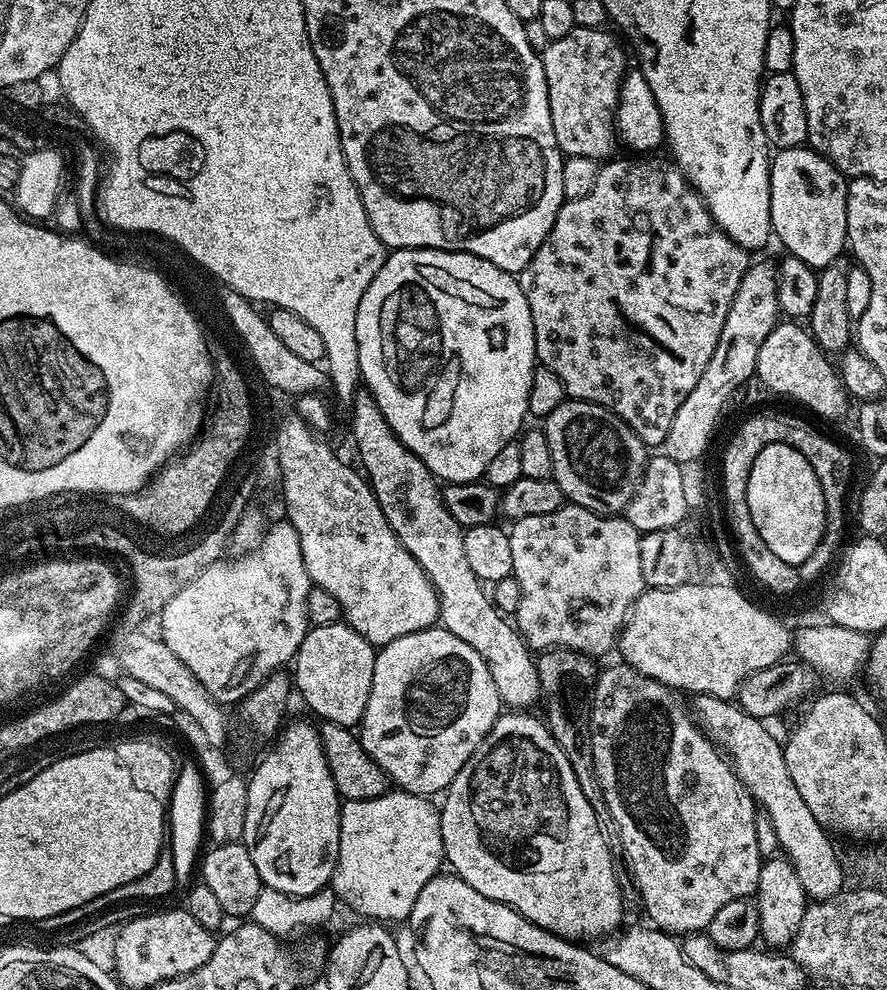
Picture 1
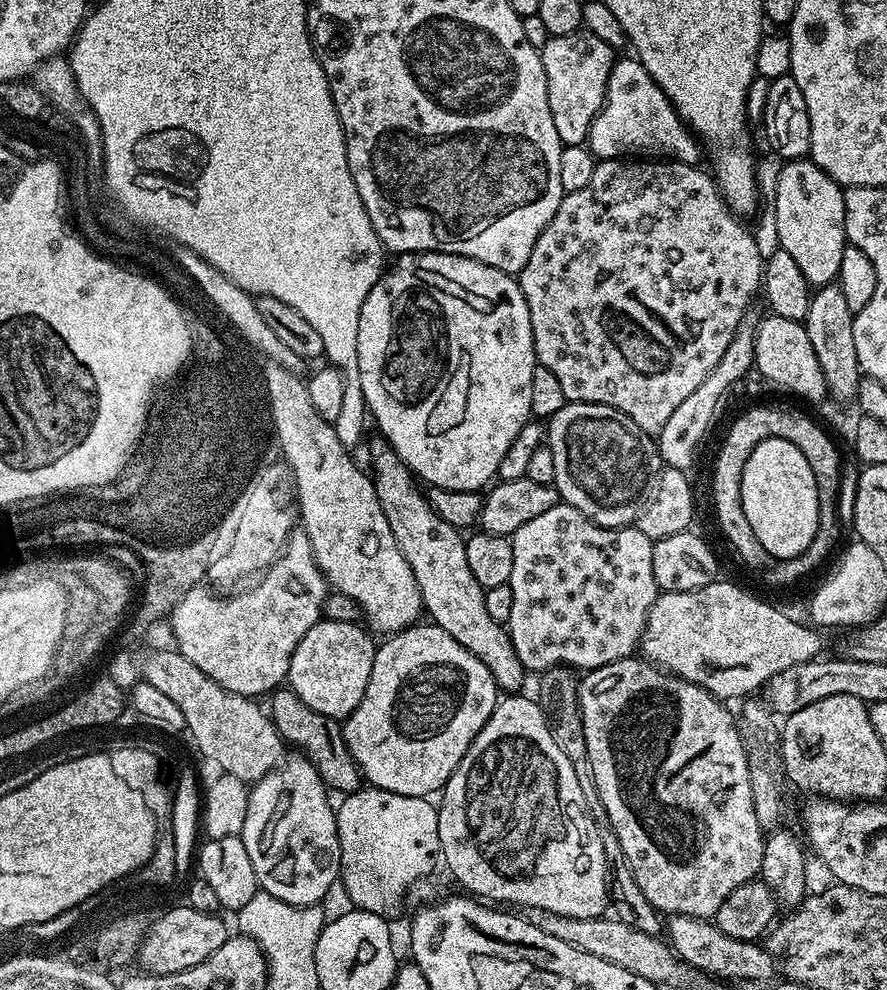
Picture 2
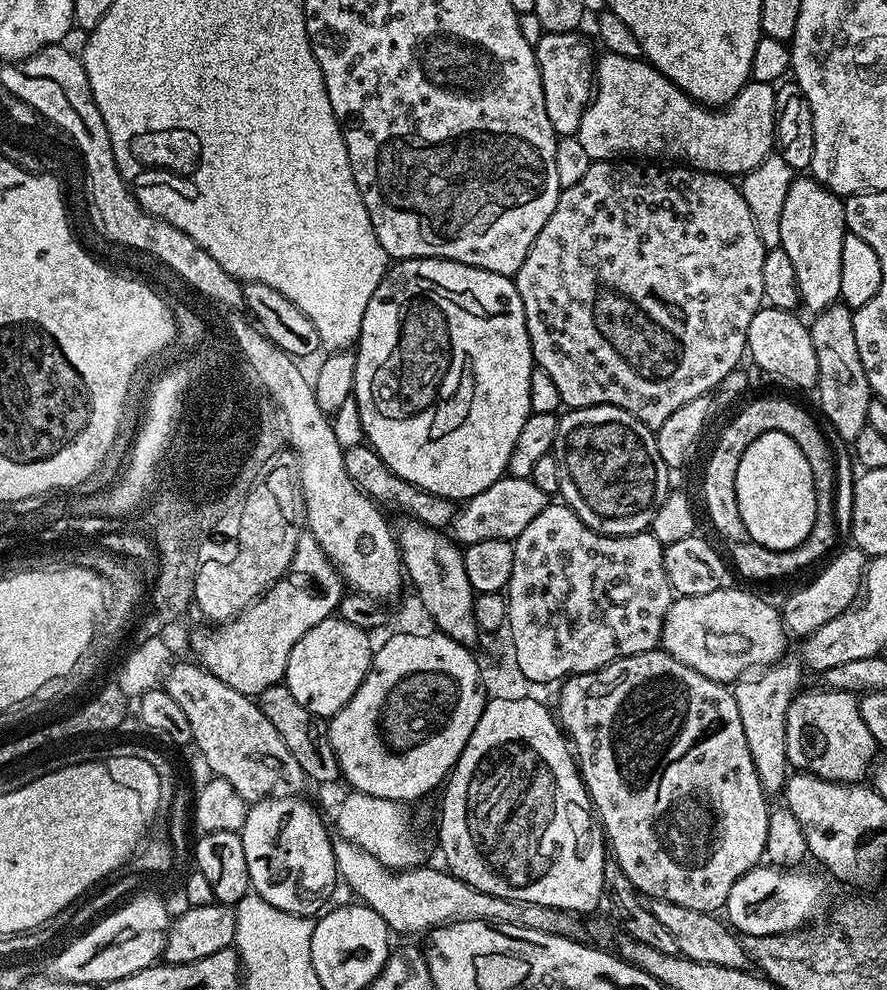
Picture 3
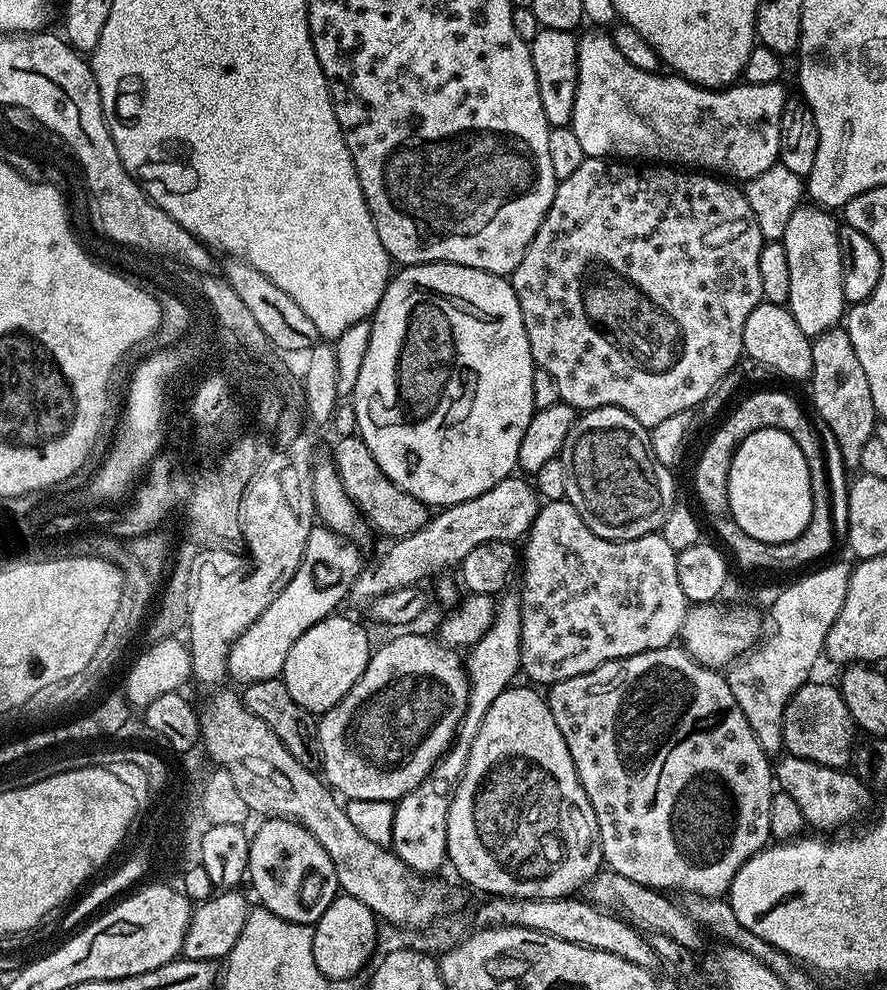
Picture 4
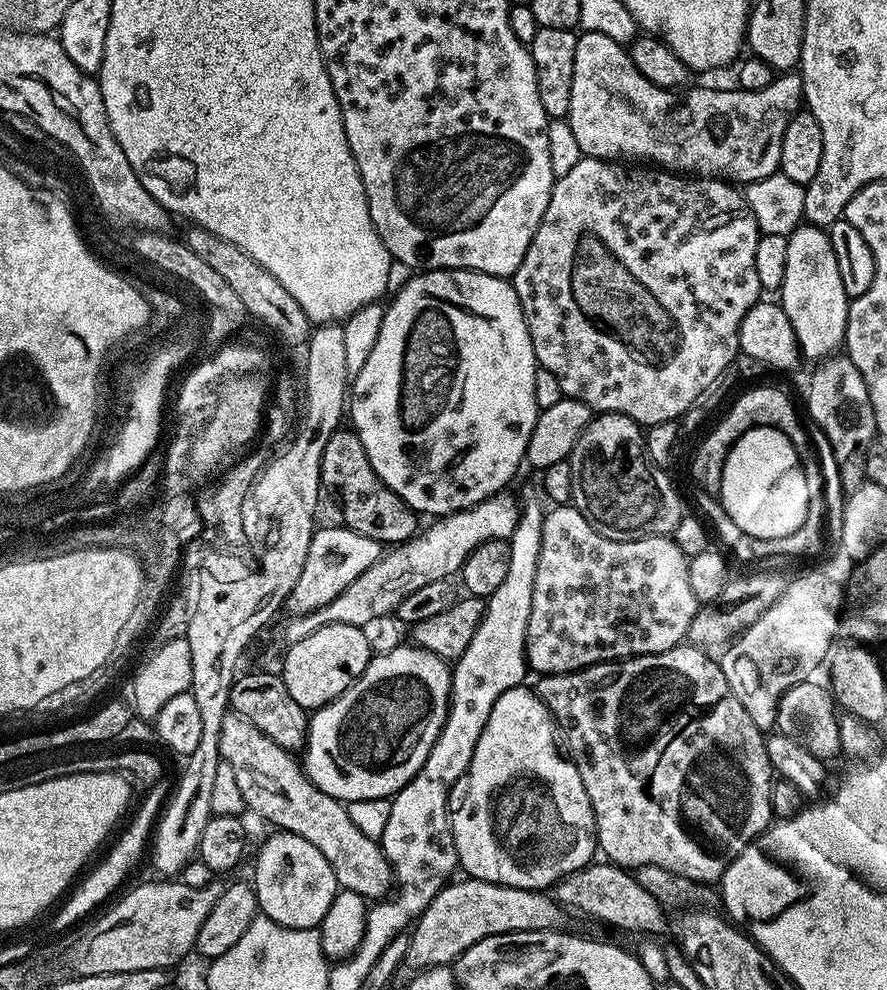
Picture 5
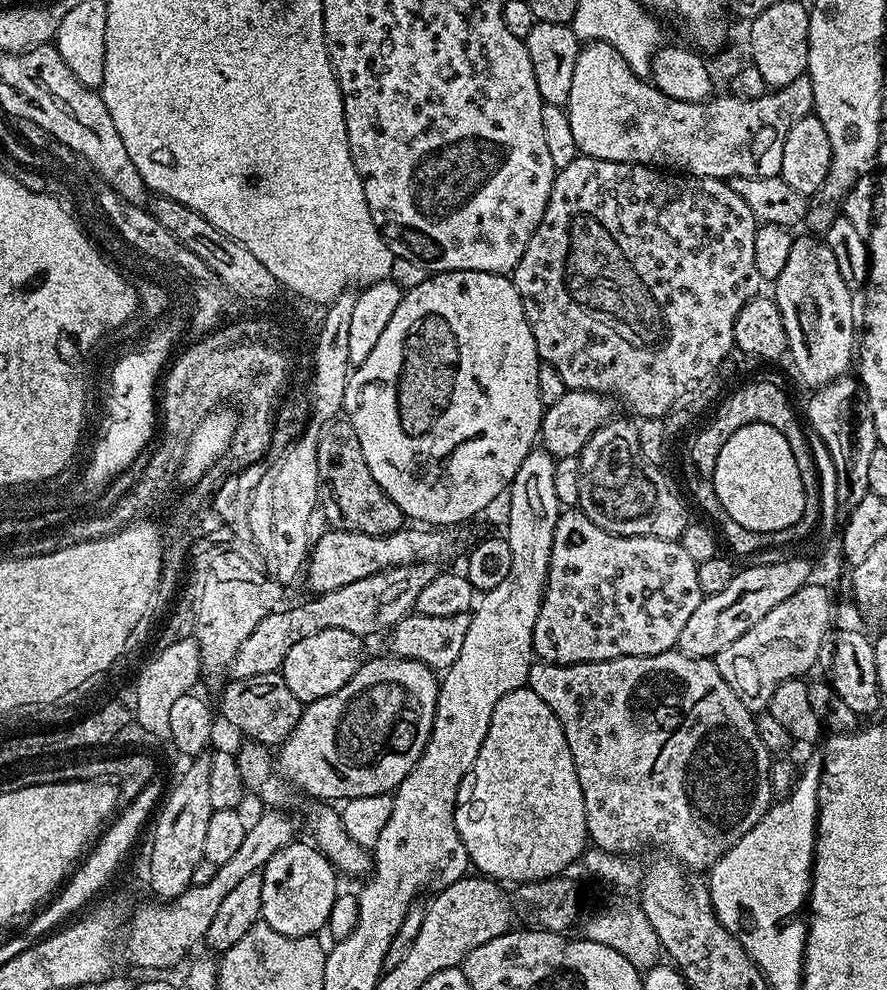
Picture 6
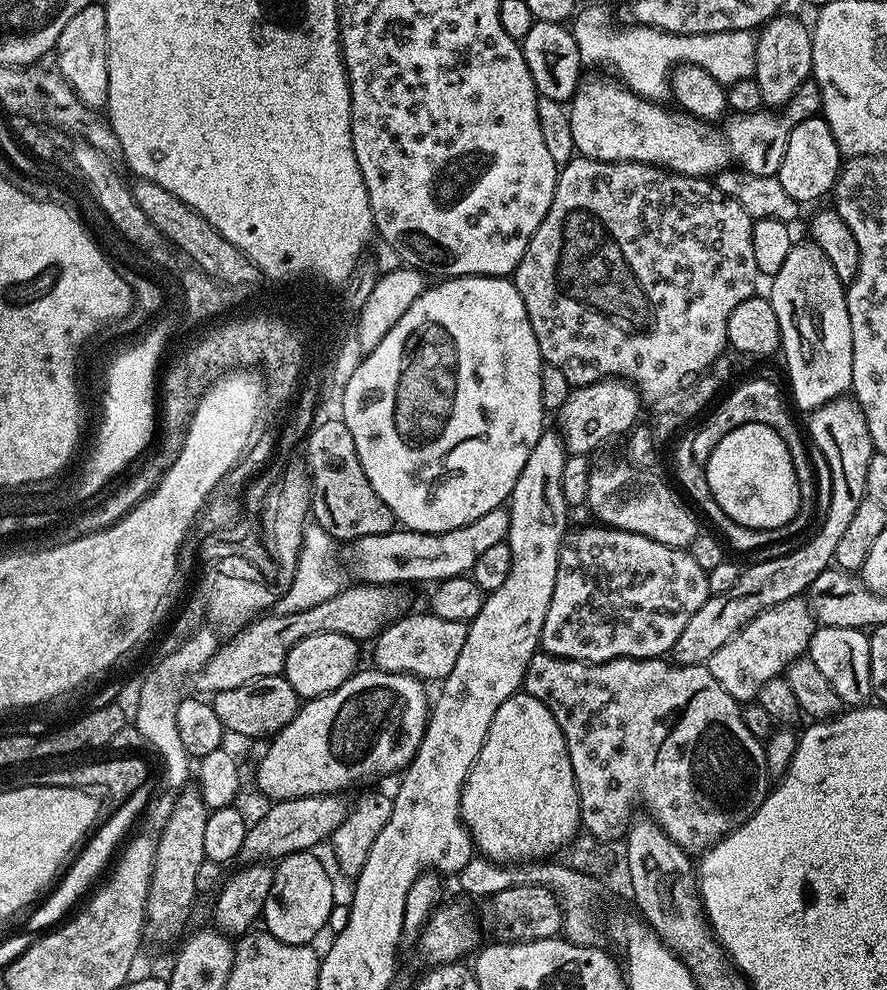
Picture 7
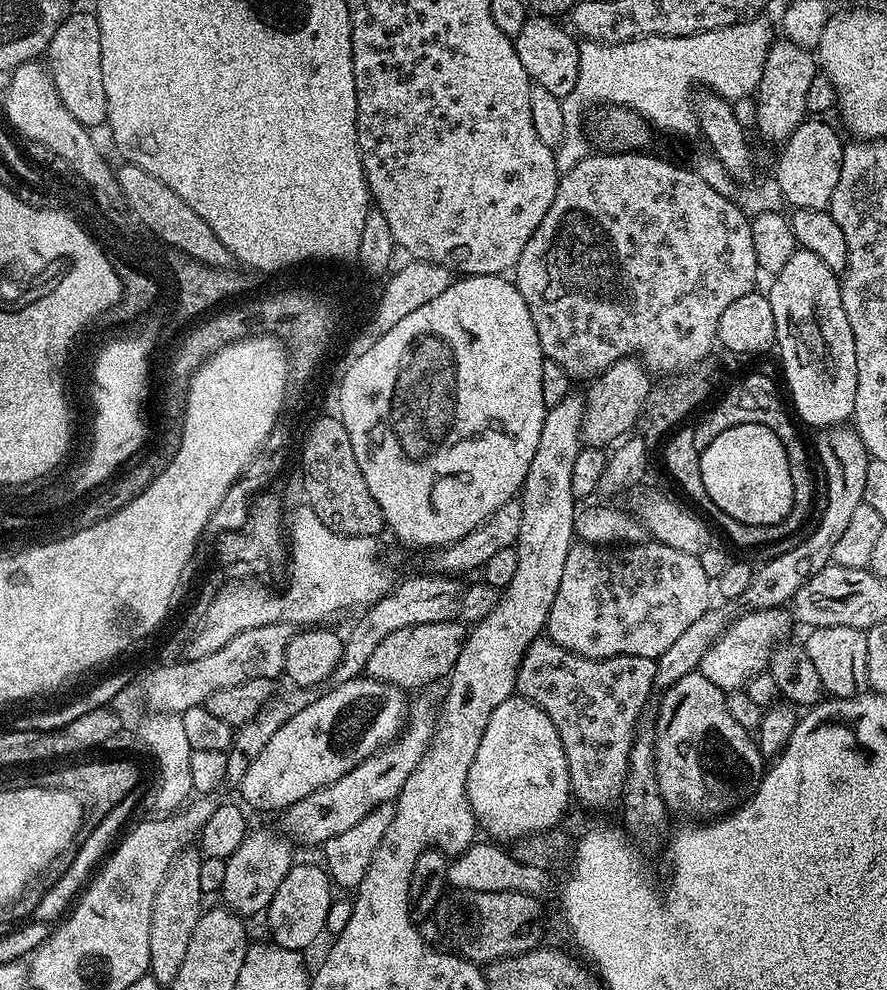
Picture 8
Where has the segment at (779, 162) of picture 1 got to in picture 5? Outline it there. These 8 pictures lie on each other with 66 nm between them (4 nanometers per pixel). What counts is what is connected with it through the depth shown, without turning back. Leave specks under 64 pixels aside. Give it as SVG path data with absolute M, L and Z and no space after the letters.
M804 222L787 238L786 274L782 278L782 286L778 289L778 296L780 296L778 303L786 310L786 318L790 318L790 326L794 326L801 357L805 361L812 360L811 362L826 360L829 356L841 351L848 321L850 298L842 286L842 274L838 274L838 258L834 258L834 246L825 229L816 228Z

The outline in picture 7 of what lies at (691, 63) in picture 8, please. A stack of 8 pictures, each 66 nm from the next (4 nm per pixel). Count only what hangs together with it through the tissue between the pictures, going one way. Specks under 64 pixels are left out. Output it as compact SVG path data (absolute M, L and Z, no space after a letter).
M600 4L581 7L577 11L570 27L574 42L578 42L581 61L585 65L601 64L604 68L613 68L617 81L648 100L664 102L669 99L669 76L677 64L697 64L725 86L749 79L755 73L756 36L752 32L734 30L683 36L641 24L616 24L612 24L607 10Z

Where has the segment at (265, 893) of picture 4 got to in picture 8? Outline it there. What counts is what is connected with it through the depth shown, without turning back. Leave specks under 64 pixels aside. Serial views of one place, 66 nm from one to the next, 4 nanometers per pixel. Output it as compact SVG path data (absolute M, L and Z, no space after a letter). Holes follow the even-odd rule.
M293 863L292 869L282 878L282 886L274 890L274 898L266 909L268 928L272 931L271 943L283 948L305 950L320 936L324 924L329 923L329 910L334 899L334 885L319 863ZM320 867L320 868L319 868ZM333 892L333 893L332 893Z

